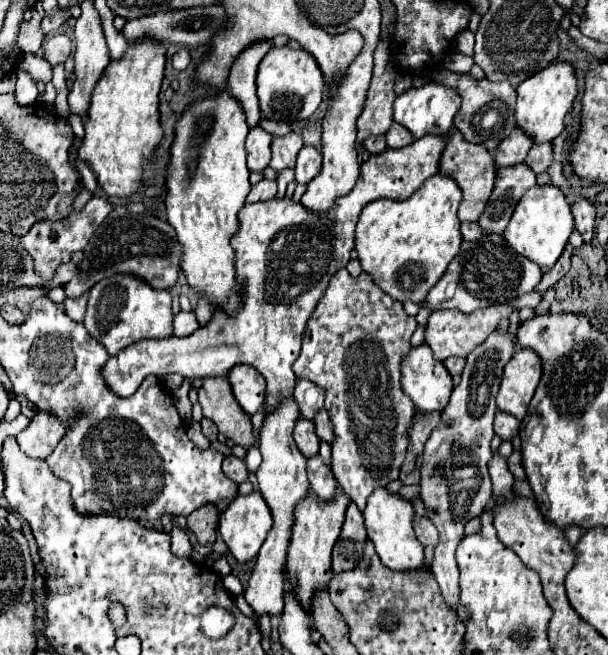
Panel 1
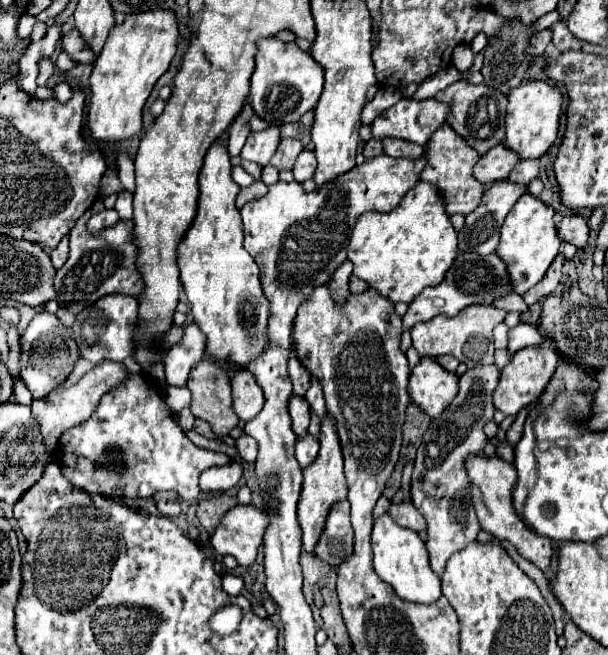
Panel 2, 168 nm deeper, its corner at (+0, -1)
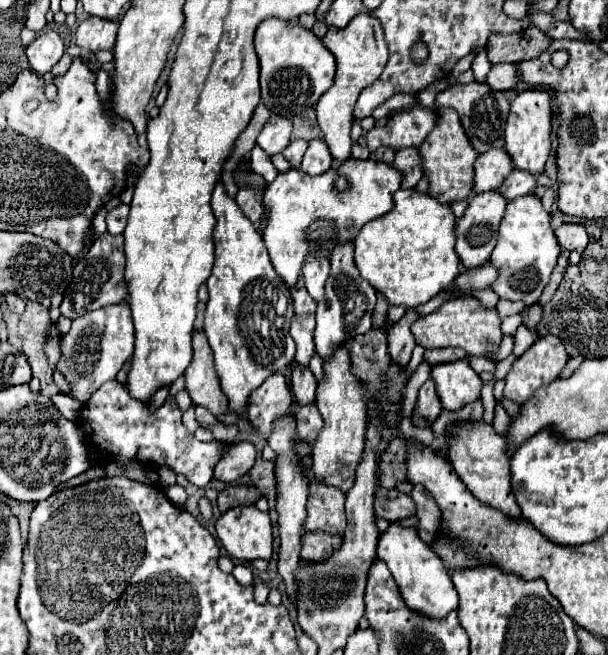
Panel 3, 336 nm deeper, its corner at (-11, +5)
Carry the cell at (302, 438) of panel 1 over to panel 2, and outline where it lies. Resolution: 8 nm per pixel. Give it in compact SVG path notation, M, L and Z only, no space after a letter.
M295 394L289 398L289 414L293 418L293 432L297 436L303 436L309 426L309 404L305 398L297 398Z

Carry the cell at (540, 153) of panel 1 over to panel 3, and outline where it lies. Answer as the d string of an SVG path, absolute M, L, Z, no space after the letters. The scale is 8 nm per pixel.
M514 168L514 172L504 180L504 184L500 186L500 192L508 198L514 200L518 196L526 196L536 188L536 176L530 174L528 170L518 170Z

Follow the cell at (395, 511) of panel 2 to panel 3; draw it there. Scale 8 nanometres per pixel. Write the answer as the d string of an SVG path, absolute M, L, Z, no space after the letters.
M386 488L376 490L374 508L376 508L378 516L382 516L390 522L416 514L416 502L408 494L398 492L398 490L386 490Z

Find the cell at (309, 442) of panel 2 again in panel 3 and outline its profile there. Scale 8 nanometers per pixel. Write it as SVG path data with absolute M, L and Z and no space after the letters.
M312 404L308 408L298 408L296 420L298 420L298 434L300 434L300 438L306 444L314 444L318 434L324 428L324 420L322 420L320 412L316 410L316 406Z

